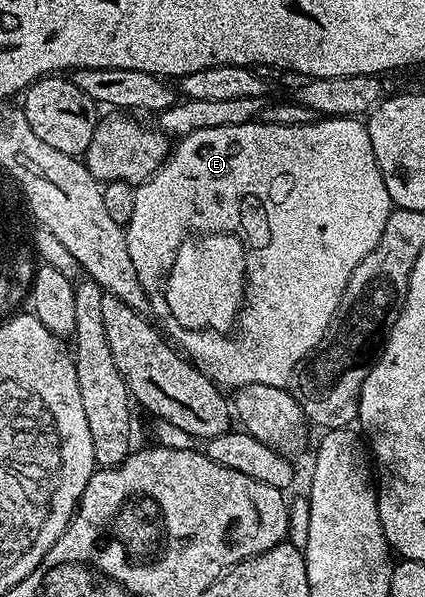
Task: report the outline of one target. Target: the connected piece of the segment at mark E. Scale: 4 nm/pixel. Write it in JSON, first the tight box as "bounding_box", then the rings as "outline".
{"bounding_box":[125,117,394,389],"outline":[[[318,117],[313,123],[296,123],[295,125],[279,125],[278,123],[263,123],[260,121],[252,121],[243,125],[227,125],[219,129],[199,129],[190,135],[180,136],[181,143],[172,148],[165,164],[160,167],[153,176],[146,179],[134,190],[135,209],[131,209],[131,217],[127,224],[125,239],[129,242],[129,252],[131,253],[131,261],[135,264],[135,273],[139,273],[139,281],[143,285],[143,289],[149,295],[150,304],[154,308],[161,307],[165,303],[165,307],[169,310],[169,315],[182,327],[185,331],[194,331],[197,334],[197,343],[205,351],[213,351],[213,364],[207,367],[207,374],[214,383],[225,389],[236,389],[245,387],[248,383],[262,383],[263,385],[275,385],[276,387],[288,388],[289,381],[293,377],[293,370],[299,365],[299,361],[303,361],[303,357],[307,353],[311,353],[311,349],[315,349],[315,345],[319,345],[319,341],[323,337],[323,333],[327,333],[327,329],[331,325],[331,321],[335,317],[335,313],[339,309],[339,301],[343,297],[343,293],[347,289],[347,281],[351,281],[351,273],[355,273],[355,269],[359,265],[359,261],[363,261],[363,257],[367,257],[367,253],[371,253],[371,249],[375,249],[375,245],[379,245],[379,237],[383,237],[383,225],[387,225],[387,217],[394,211],[394,205],[391,197],[387,193],[387,185],[383,185],[383,173],[379,173],[379,165],[375,161],[375,149],[371,149],[371,137],[369,136],[369,128],[360,118],[352,119],[335,119],[332,117]]]}

